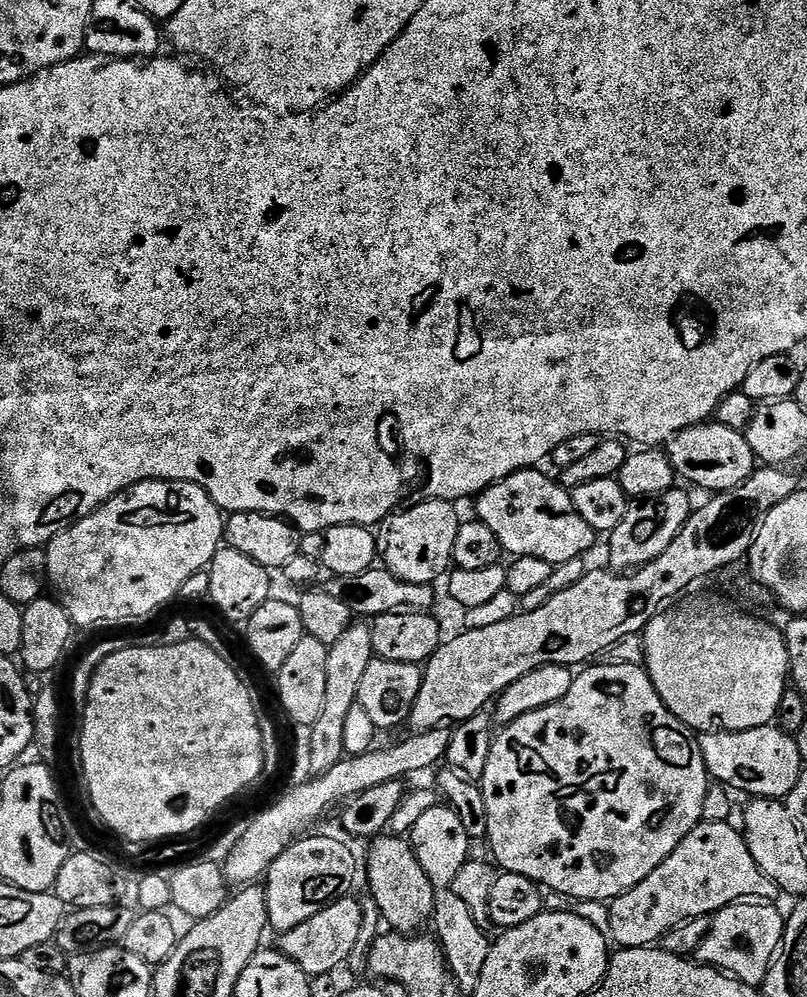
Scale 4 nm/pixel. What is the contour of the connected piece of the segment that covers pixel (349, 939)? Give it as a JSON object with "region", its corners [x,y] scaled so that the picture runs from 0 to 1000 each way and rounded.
{"region":[[[435,898],[423,899],[413,907],[406,907],[389,921],[379,921],[374,929],[364,929],[364,933],[351,936],[346,940],[346,954],[352,955],[384,981],[401,979],[415,973],[420,967],[430,968],[436,962],[436,954],[444,945],[444,937],[449,937],[449,906],[436,903]]]}

